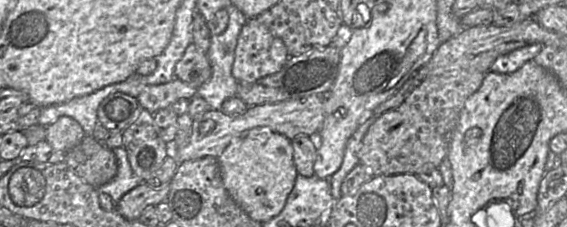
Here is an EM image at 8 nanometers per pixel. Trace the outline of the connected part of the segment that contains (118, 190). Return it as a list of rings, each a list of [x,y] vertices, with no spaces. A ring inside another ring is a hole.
[[[124,147],[112,149],[112,151],[117,159],[117,174],[113,180],[100,186],[97,190],[99,193],[111,196],[114,203],[117,204],[126,193],[140,184],[140,179],[134,174]]]

